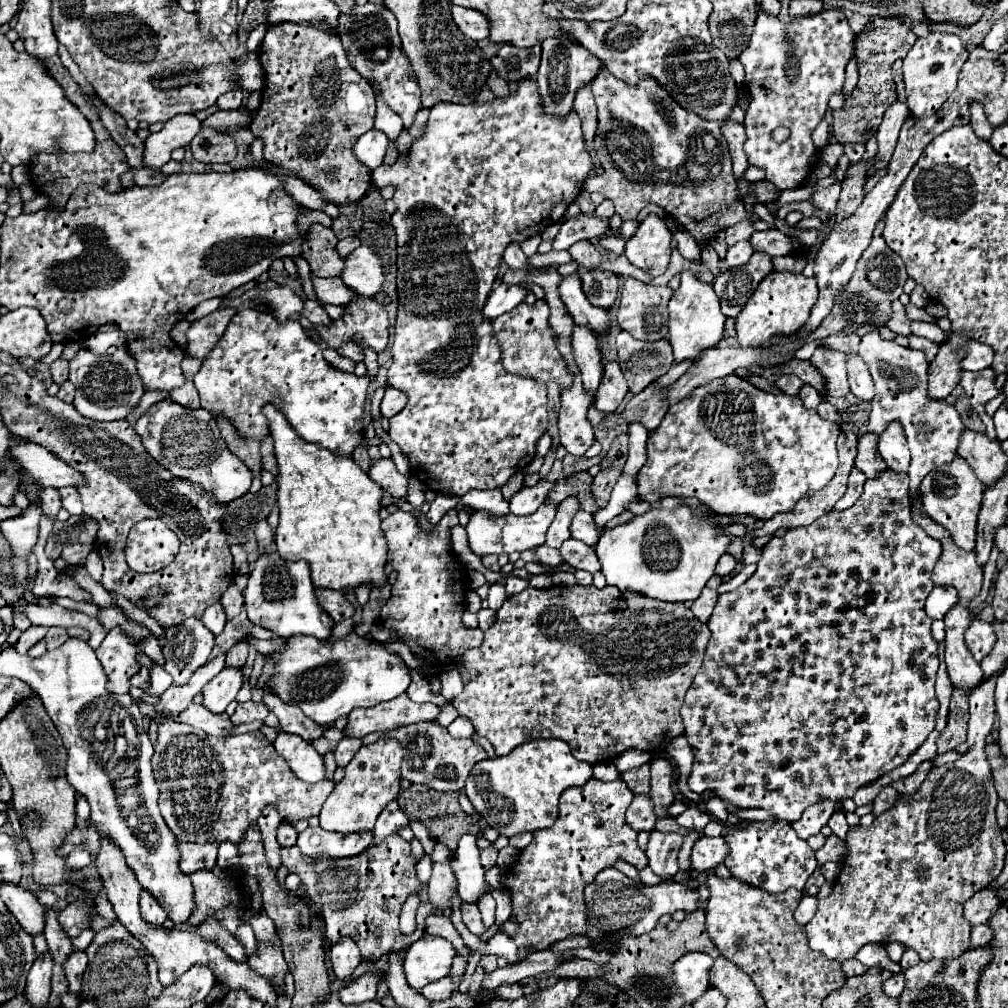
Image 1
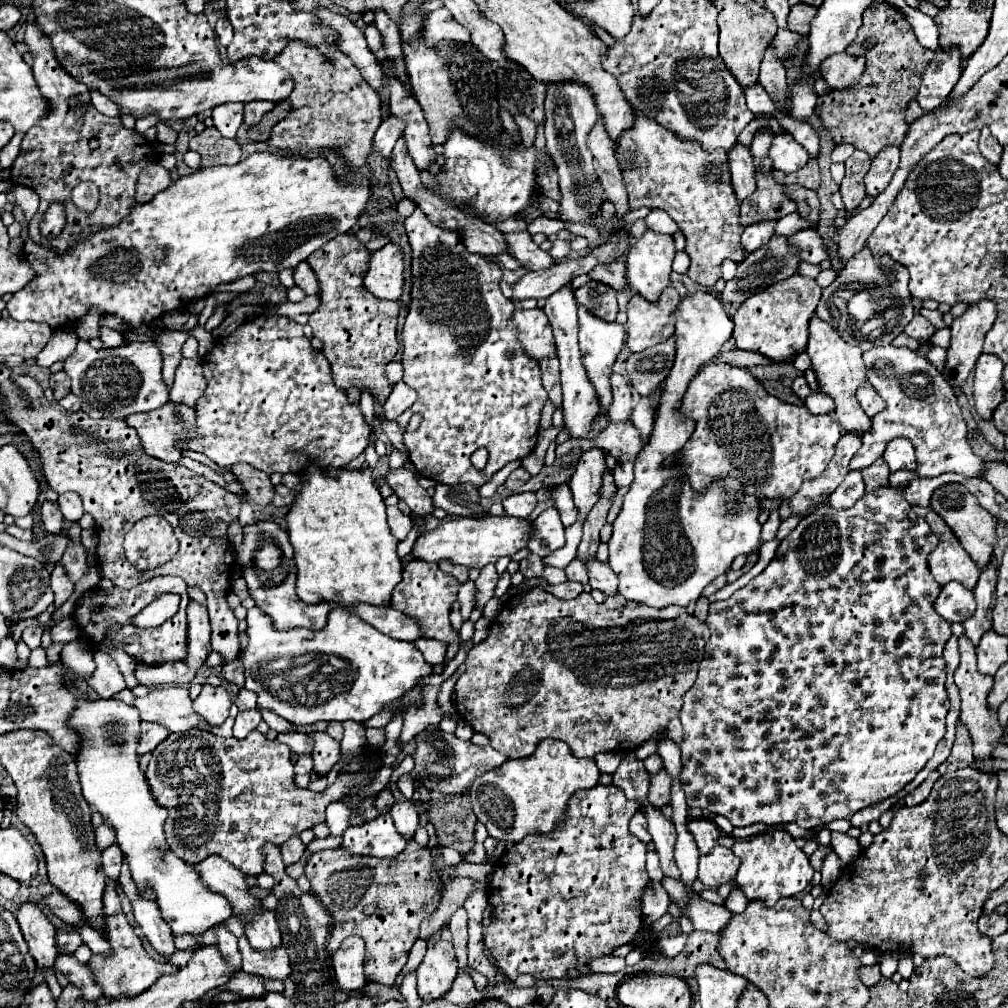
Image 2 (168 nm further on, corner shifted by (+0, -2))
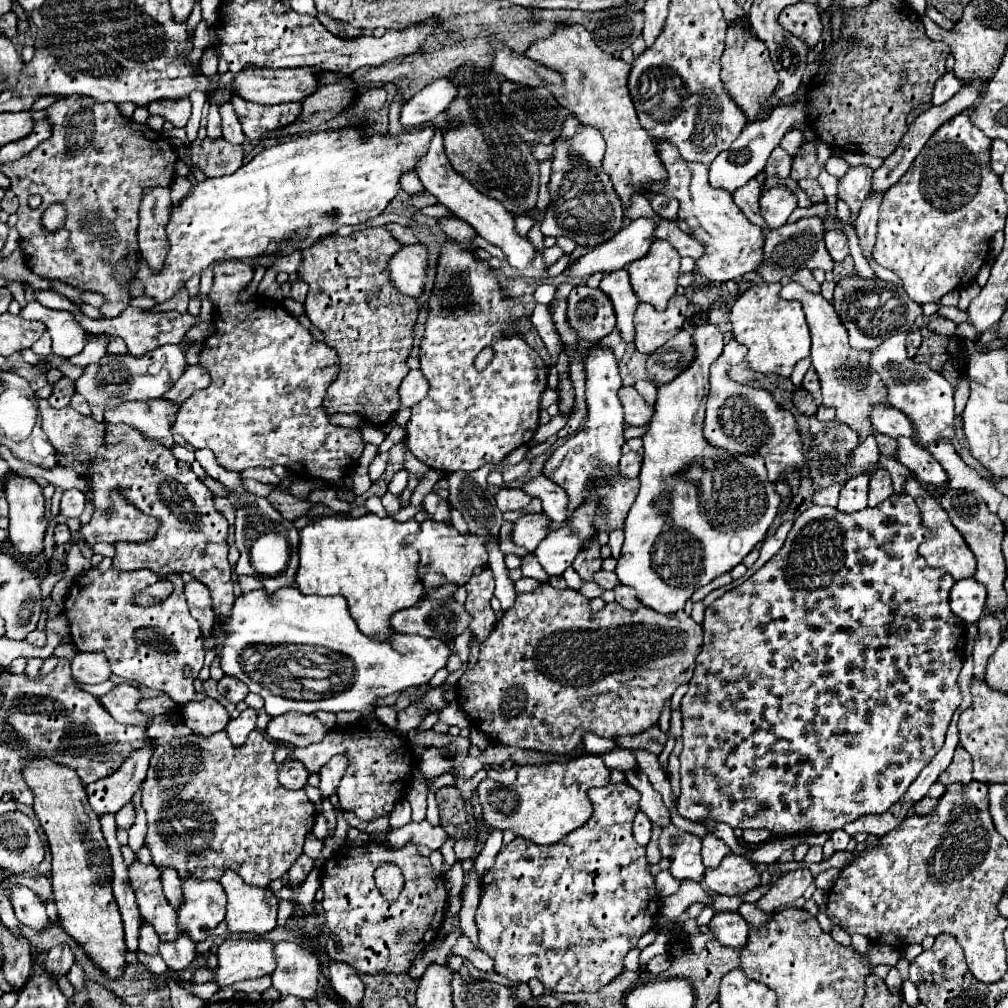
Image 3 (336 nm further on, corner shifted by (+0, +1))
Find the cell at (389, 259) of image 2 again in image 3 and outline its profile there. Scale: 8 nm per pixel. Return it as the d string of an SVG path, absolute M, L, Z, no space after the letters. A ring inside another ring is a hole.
M420 243L396 251L386 267L392 287L408 297L420 297L426 283L426 249Z

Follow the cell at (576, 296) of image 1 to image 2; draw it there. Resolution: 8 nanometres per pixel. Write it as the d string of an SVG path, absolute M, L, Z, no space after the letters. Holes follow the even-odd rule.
M578 306L578 318L580 318L580 354L582 354L582 366L586 368L588 380L592 382L592 386L596 390L596 398L600 402L600 408L606 414L606 410L608 410L608 406L612 402L610 374L612 374L612 366L616 362L616 356L618 356L618 352L622 350L622 344L624 344L624 328L620 324L616 324L616 322L598 320L590 312L586 312L586 308L582 308L582 306Z

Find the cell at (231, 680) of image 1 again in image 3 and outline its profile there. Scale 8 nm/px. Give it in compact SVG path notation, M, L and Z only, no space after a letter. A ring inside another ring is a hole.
M204 697L202 701L194 701L194 703L186 703L182 709L182 719L184 723L198 735L212 735L222 731L228 721L230 715L224 709L224 705L212 697Z

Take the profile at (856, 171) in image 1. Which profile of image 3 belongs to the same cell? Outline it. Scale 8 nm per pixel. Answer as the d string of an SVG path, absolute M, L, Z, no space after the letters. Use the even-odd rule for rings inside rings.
M856 165L846 171L846 175L838 183L838 197L844 199L850 205L852 215L858 213L866 193L870 193L872 187L872 169L866 165Z

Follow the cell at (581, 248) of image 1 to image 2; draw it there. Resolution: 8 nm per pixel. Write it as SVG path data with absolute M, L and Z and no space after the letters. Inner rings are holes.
M616 260L612 264L602 264L590 272L590 278L596 282L602 282L614 290L626 290L630 288L626 280L626 264L622 260Z

